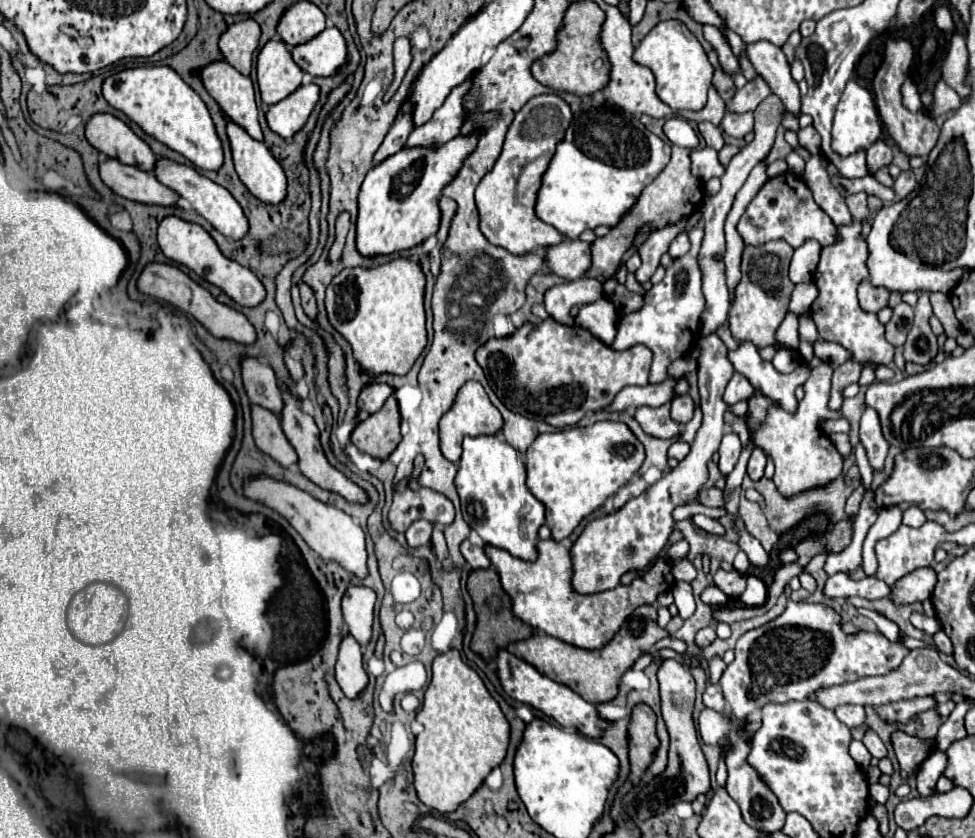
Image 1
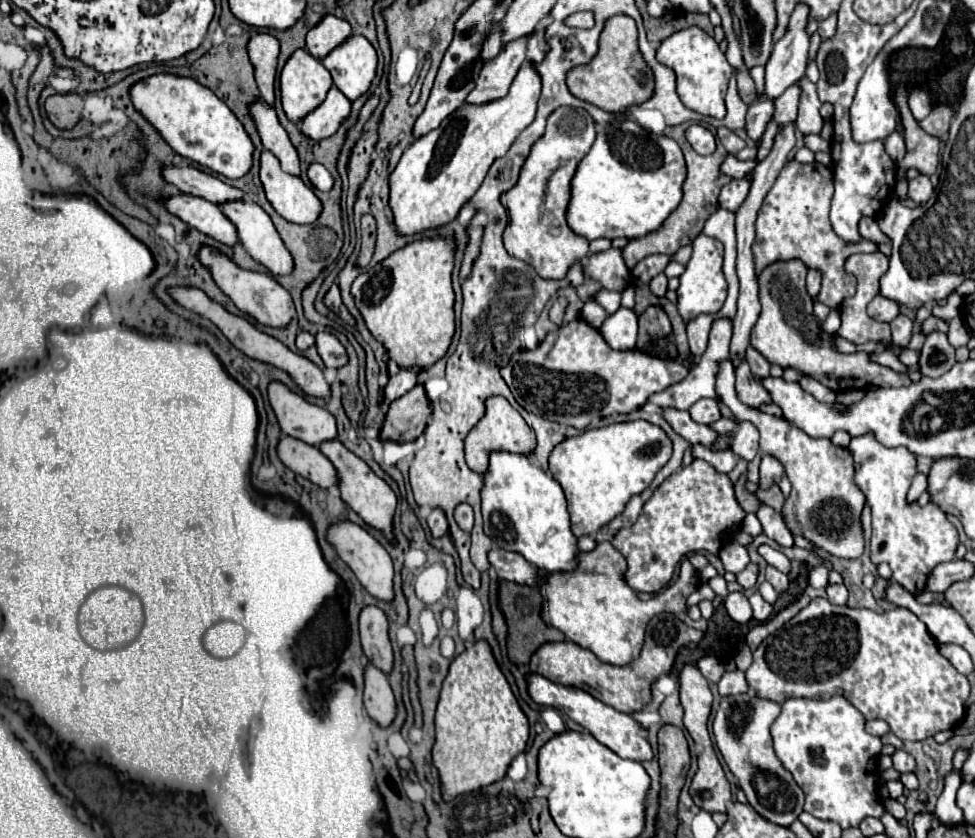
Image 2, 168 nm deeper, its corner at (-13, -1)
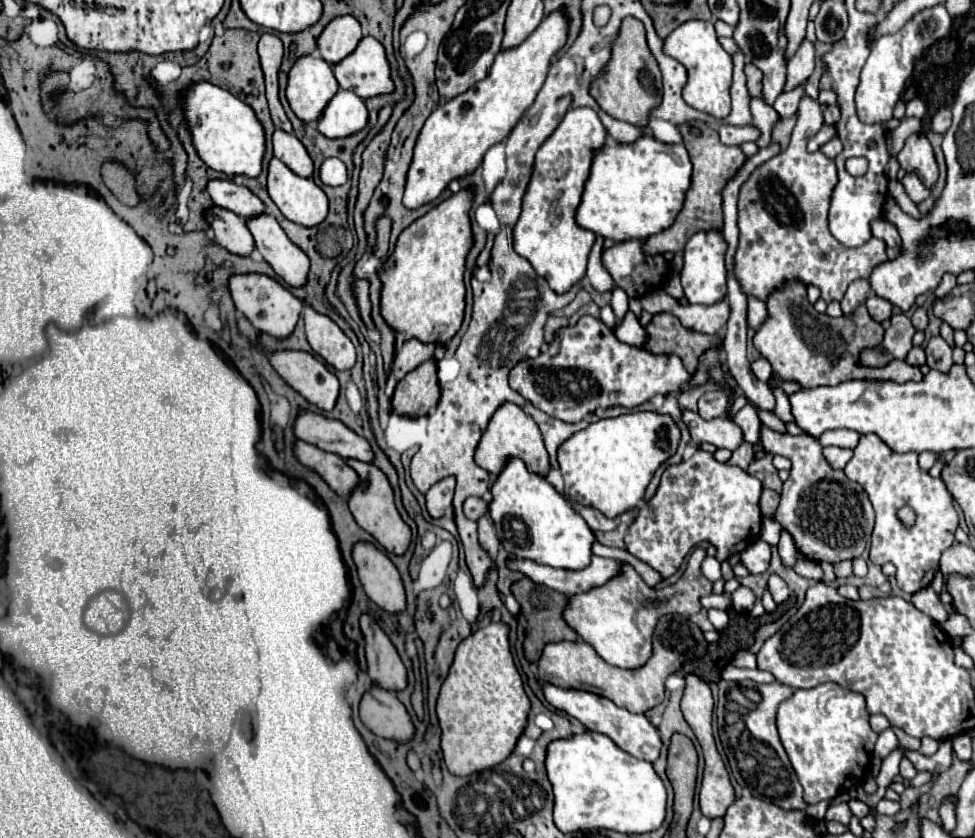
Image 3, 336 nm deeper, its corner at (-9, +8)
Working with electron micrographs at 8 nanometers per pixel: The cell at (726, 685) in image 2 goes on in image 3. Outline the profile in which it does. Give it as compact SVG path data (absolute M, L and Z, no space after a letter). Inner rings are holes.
M739 650L733 658L733 666L737 666L737 668L755 668L757 666L755 654L751 654L749 650Z

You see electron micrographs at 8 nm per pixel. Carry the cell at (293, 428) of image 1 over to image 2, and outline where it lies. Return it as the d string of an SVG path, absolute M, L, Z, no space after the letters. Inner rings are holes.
M333 439L333 441L325 441L319 445L321 453L329 457L329 461L335 465L337 475L339 475L339 491L341 491L341 499L373 529L379 529L387 541L395 543L395 535L393 535L393 515L395 515L395 507L397 507L397 495L393 493L393 489L381 479L377 477L369 465L359 459L357 455L353 455L347 447L343 447L341 441Z

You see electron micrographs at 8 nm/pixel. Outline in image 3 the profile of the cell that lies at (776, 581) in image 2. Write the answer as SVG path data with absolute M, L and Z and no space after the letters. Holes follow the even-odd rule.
M771 574L771 576L769 576L769 592L771 592L771 596L773 596L775 602L783 602L783 600L787 600L789 594L791 594L787 582L785 582L779 574Z

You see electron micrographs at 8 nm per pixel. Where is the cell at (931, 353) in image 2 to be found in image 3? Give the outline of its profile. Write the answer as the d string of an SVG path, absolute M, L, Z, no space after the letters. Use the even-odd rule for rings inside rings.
M933 336L933 338L927 342L925 354L927 354L927 366L929 366L929 368L941 370L941 372L949 372L949 366L953 364L951 346L949 346L941 336Z

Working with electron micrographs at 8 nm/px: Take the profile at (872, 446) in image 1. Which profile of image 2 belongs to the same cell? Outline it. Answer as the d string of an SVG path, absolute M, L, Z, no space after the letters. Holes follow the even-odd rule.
M861 435L851 439L849 451L859 463L859 471L855 471L853 481L865 495L873 513L871 561L873 565L887 563L893 571L893 581L909 593L919 595L925 589L933 567L955 557L955 549L959 545L957 529L935 503L929 501L925 507L919 503L907 503L907 491L917 473L917 461L905 447L887 449L873 435Z

